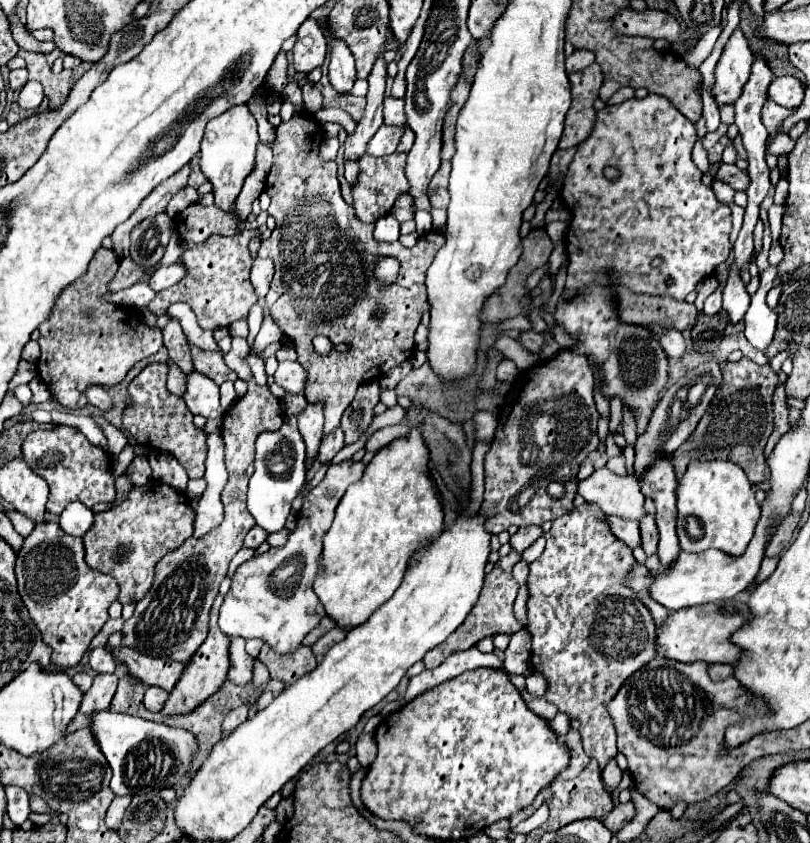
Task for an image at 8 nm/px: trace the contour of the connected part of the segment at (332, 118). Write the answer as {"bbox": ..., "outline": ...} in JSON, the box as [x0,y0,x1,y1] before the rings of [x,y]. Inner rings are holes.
{"bbox":[313,108,356,135],"outline":[[[340,108],[320,109],[318,112],[314,113],[313,116],[317,122],[321,122],[321,125],[328,122],[340,122],[348,135],[353,134],[356,128],[356,123],[354,123],[349,113]]]}

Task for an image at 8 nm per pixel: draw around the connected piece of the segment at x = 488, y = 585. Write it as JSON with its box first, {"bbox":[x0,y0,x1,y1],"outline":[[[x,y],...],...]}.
{"bbox":[424,552,524,668],"outline":[[[510,552],[508,556],[500,558],[498,564],[494,566],[494,570],[490,574],[486,574],[486,580],[484,580],[484,588],[480,592],[480,598],[478,598],[478,604],[474,606],[474,612],[470,612],[470,616],[466,618],[466,624],[462,624],[462,628],[458,628],[458,632],[454,632],[454,636],[450,636],[450,640],[446,640],[446,644],[440,644],[438,648],[430,650],[426,656],[424,656],[424,664],[426,668],[436,668],[440,666],[452,652],[458,652],[458,650],[468,650],[472,648],[478,640],[486,638],[486,636],[496,636],[496,634],[514,634],[516,630],[524,628],[522,622],[518,622],[514,618],[514,612],[512,612],[512,606],[514,606],[514,598],[516,598],[516,592],[518,592],[518,584],[516,580],[512,578],[512,568],[516,562],[520,562],[520,554],[518,552]]]}

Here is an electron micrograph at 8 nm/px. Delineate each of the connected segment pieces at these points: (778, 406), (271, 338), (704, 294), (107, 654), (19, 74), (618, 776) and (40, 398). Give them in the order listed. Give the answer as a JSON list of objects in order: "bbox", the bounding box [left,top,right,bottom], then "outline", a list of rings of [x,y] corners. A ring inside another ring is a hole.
[{"bbox":[764,384,790,458],"outline":[[[778,384],[776,392],[774,392],[774,432],[770,436],[770,444],[764,450],[764,456],[768,458],[768,454],[774,450],[774,444],[790,430],[790,422],[788,422],[788,406],[786,406],[786,394],[784,394],[784,386]]]},{"bbox":[250,298,282,354],"outline":[[[264,298],[259,299],[258,304],[260,304],[260,308],[264,310],[264,322],[262,322],[262,328],[260,328],[258,336],[256,336],[256,340],[254,340],[254,348],[250,350],[252,354],[258,354],[258,352],[262,352],[266,346],[270,346],[272,342],[282,340],[282,332],[280,332],[280,328],[276,326],[276,322],[272,320],[270,310],[268,310],[266,304],[264,304]]]},{"bbox":[694,278,718,312],"outline":[[[706,278],[706,280],[702,280],[698,286],[696,286],[696,292],[698,292],[698,296],[696,296],[696,302],[694,302],[694,306],[696,306],[696,310],[700,312],[702,310],[702,304],[704,304],[704,300],[714,292],[718,288],[718,282],[716,282],[716,278]]]},{"bbox":[90,648,116,672],"outline":[[[96,648],[90,652],[90,668],[96,672],[114,672],[116,660],[108,648]]]},{"bbox":[10,68,28,90],"outline":[[[22,68],[22,70],[12,70],[12,72],[10,72],[10,88],[12,88],[12,90],[22,88],[22,86],[26,84],[26,80],[28,80],[28,70],[26,70],[26,68]]]},{"bbox":[602,760,622,794],"outline":[[[610,760],[610,762],[608,762],[608,766],[606,766],[604,772],[602,772],[602,780],[604,780],[604,784],[606,784],[606,788],[608,788],[610,794],[618,788],[618,784],[620,784],[620,780],[622,780],[622,772],[620,772],[620,768],[616,766],[616,760]]]},{"bbox":[28,378,50,404],"outline":[[[34,378],[28,386],[32,390],[32,404],[42,404],[42,402],[50,400],[50,392],[46,392],[46,384],[42,384],[42,380]]]}]

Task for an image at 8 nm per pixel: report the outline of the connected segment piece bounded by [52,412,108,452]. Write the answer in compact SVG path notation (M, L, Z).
M52 412L52 418L60 424L66 426L76 426L88 440L90 444L94 444L96 448L102 448L104 452L108 452L108 442L106 436L102 432L102 428L90 418L90 416L82 416L82 414L68 414L68 412Z

